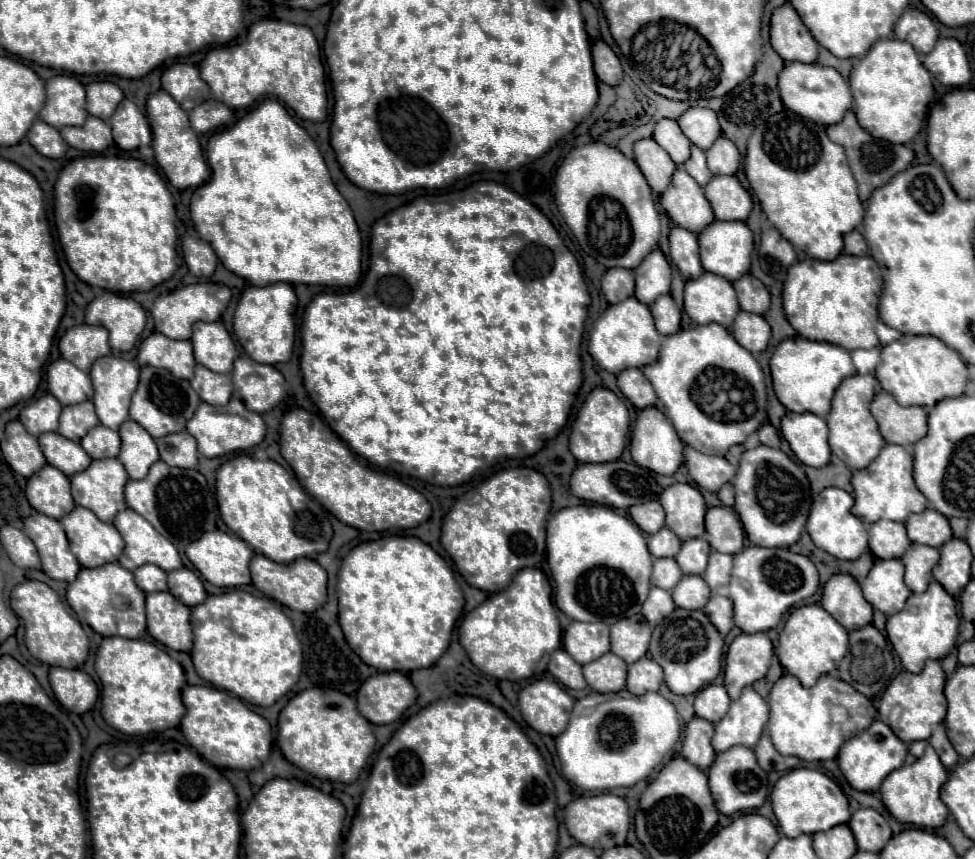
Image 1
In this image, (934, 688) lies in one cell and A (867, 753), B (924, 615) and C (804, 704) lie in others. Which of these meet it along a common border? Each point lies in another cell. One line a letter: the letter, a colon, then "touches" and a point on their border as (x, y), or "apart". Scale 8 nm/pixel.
A: touches (893, 731)
B: touches (922, 668)
C: touches (877, 710)

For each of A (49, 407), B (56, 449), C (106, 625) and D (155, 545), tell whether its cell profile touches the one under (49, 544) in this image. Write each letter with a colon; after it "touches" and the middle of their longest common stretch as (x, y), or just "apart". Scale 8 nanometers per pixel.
A: apart
B: apart
C: touches (76, 576)
D: apart

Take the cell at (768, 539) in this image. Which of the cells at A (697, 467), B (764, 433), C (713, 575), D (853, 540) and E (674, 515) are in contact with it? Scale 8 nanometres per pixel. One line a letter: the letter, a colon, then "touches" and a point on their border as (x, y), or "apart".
A: touches (735, 474)
B: touches (768, 445)
C: apart
D: touches (809, 512)
E: apart

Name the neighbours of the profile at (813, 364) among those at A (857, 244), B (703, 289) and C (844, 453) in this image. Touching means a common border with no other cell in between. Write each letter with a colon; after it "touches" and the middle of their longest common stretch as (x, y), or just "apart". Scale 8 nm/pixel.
A: apart
B: apart
C: touches (834, 393)

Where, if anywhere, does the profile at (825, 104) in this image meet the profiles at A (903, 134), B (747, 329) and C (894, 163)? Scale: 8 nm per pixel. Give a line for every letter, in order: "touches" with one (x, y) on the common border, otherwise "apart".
A: touches (851, 93)
B: apart
C: touches (840, 120)

